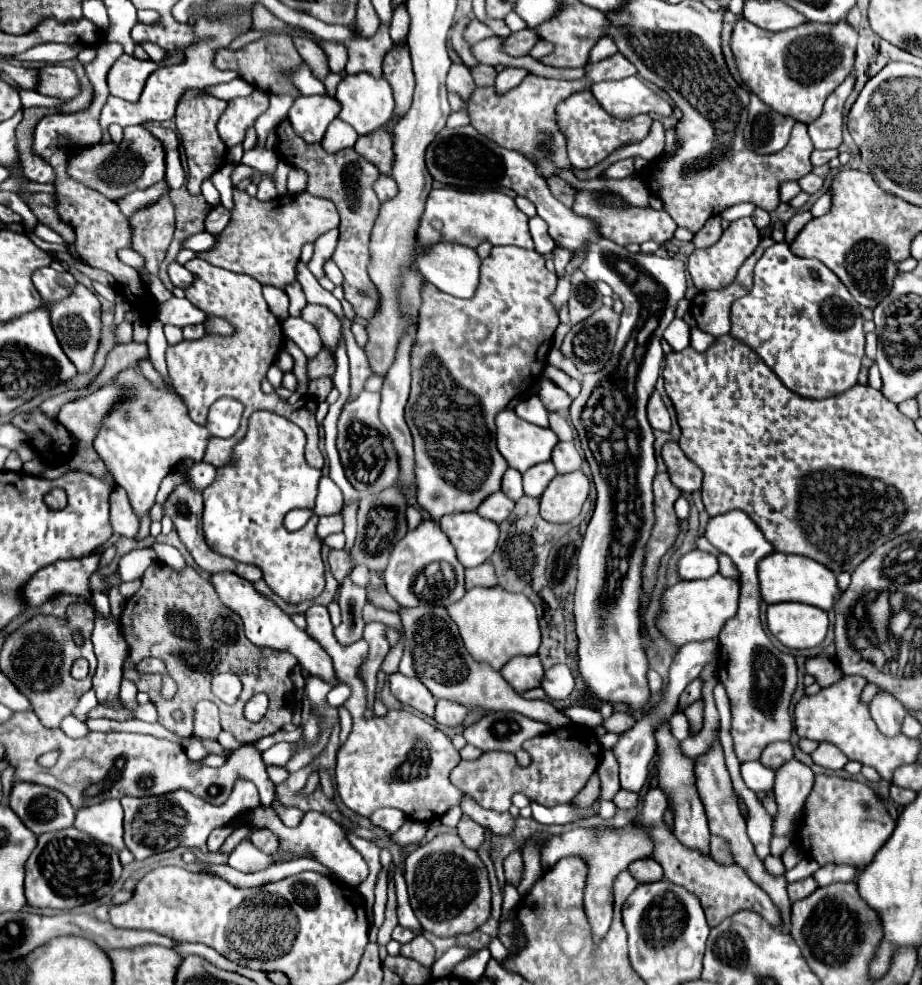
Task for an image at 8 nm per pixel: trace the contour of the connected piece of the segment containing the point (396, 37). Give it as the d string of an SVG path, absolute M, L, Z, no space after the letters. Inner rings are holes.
M405 4L399 6L392 18L392 23L390 27L390 37L394 42L404 39L409 30L410 17L407 12Z

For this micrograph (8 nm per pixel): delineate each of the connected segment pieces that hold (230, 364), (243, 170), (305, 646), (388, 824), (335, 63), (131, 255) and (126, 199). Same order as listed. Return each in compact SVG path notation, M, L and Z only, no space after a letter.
M192 259L184 263L188 271L194 273L194 283L184 289L186 298L190 299L198 309L206 311L208 317L218 315L228 319L236 333L232 337L218 337L218 335L204 335L198 341L182 341L178 345L172 345L166 349L166 365L168 365L168 375L172 381L174 391L184 399L190 417L196 423L204 423L210 405L220 399L220 397L232 397L242 401L244 405L244 415L240 429L228 437L228 439L210 439L204 461L212 463L214 467L219 468L226 464L232 455L232 447L244 437L246 427L248 427L248 417L256 409L278 409L282 417L288 421L296 423L304 433L306 433L306 461L322 469L324 459L318 449L318 423L316 423L316 405L318 401L314 397L302 397L296 405L288 405L282 397L276 393L262 393L260 383L266 377L268 367L274 363L274 357L282 349L282 327L278 319L272 315L268 303L262 297L262 285L242 273L232 273L222 267L214 267L204 259Z
M236 163L236 165L234 165L234 169L232 169L232 175L230 175L232 185L238 185L238 183L240 183L244 177L248 177L248 175L254 175L254 183L258 183L258 181L260 181L260 173L258 173L256 169L248 169L246 165Z
M220 573L220 575L212 575L212 585L220 597L220 601L232 609L234 613L238 613L244 621L244 631L246 631L246 637L258 645L258 647L270 647L270 649L278 649L278 651L286 651L286 653L292 653L298 663L302 665L304 671L312 673L312 675L318 675L322 677L324 681L336 685L336 677L334 677L334 667L332 667L332 659L328 659L326 651L314 641L310 639L304 631L300 631L292 619L280 609L276 607L270 599L262 597L254 587L252 583L248 583L246 579L240 579L238 575L232 575L232 573Z
M380 809L380 811L374 811L374 815L370 815L370 821L374 825L386 829L388 833L396 833L404 825L406 819L408 817L398 809Z
M324 39L320 41L320 45L324 47L324 51L326 51L326 55L328 55L330 71L332 71L332 73L342 73L342 71L344 71L344 65L346 65L346 59L348 59L344 45L340 45L340 43L328 43L328 41L324 41Z
M122 249L122 251L118 253L118 257L120 257L126 265L130 265L130 267L136 267L136 269L142 269L142 267L144 267L144 259L142 259L136 251L132 251L132 249Z
M162 179L162 181L158 181L156 185L152 185L152 187L148 187L148 189L138 189L138 191L132 191L132 193L124 195L122 199L116 201L116 205L120 207L122 215L124 215L126 219L130 219L136 211L158 203L158 201L160 201L164 195L168 195L168 193L170 193L170 187L168 187L166 179Z

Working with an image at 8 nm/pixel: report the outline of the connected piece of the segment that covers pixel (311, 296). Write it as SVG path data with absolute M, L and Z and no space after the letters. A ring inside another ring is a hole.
M301 260L296 265L296 279L302 286L307 303L327 306L340 320L345 317L340 301L321 287Z

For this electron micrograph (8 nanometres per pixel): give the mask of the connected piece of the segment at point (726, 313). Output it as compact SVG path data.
M762 237L756 251L744 261L744 265L738 271L738 281L730 283L728 287L720 291L704 291L694 297L690 303L690 313L698 321L698 327L706 333L712 333L714 337L726 335L730 331L730 305L738 297L744 297L752 289L752 271L756 261L762 257L762 253L774 245L776 241L772 237Z

